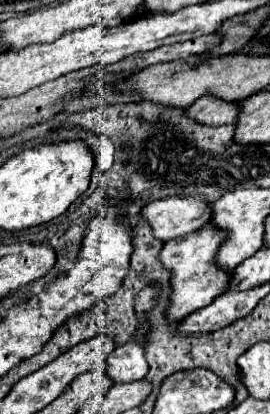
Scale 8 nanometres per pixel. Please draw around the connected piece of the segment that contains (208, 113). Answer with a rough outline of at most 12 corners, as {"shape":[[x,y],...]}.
{"shape":[[200,97],[190,115],[202,125],[234,123],[236,103]]}

